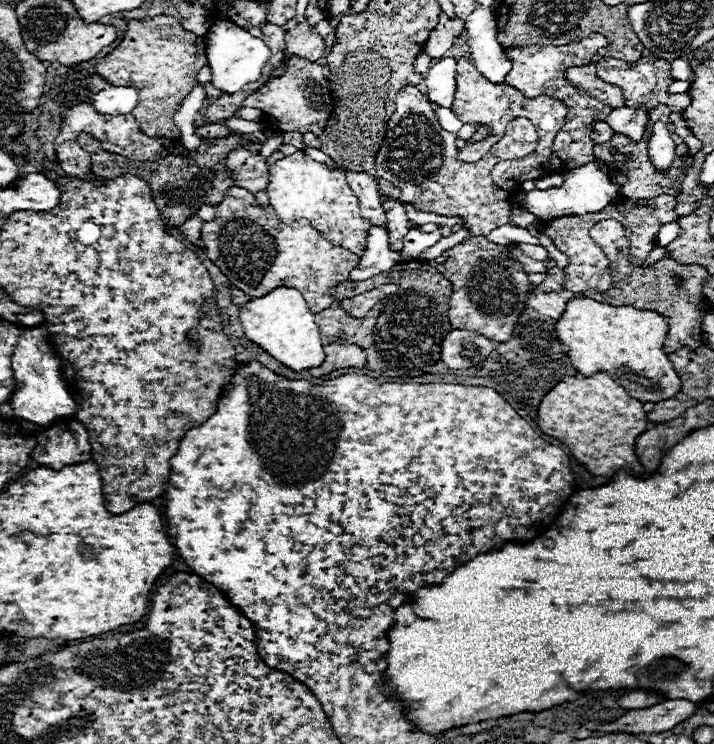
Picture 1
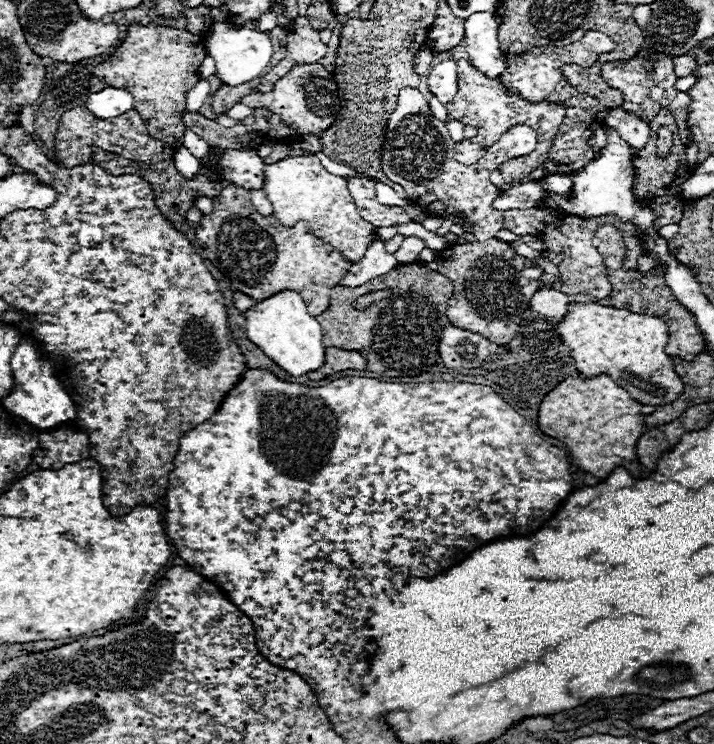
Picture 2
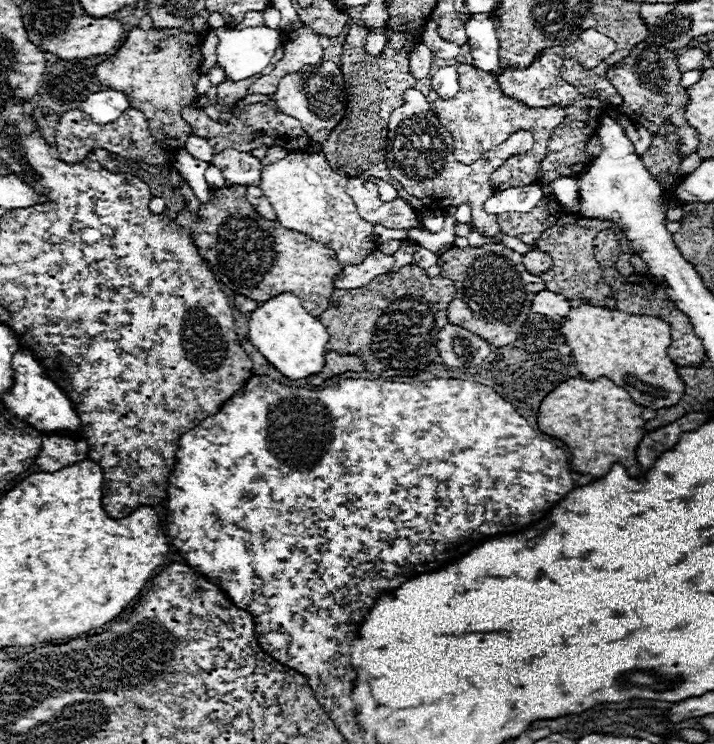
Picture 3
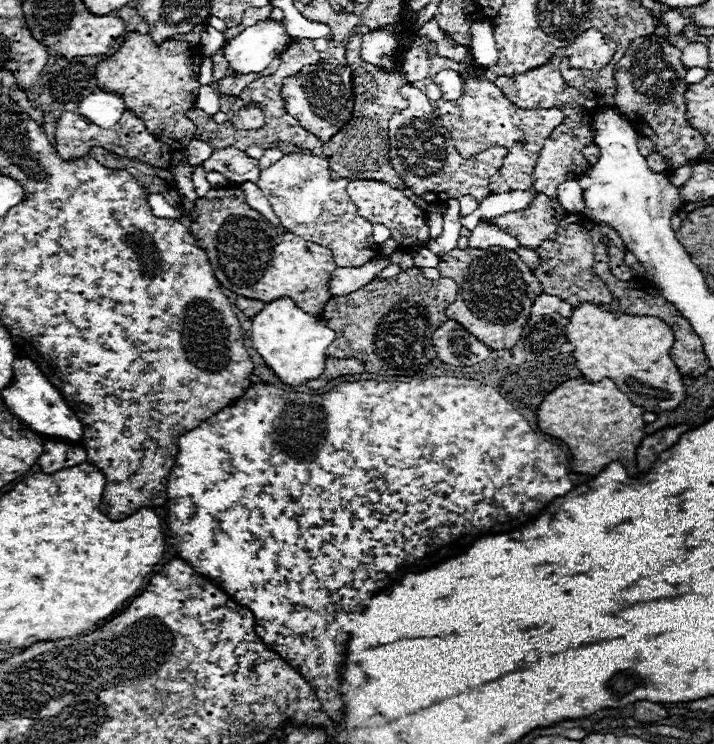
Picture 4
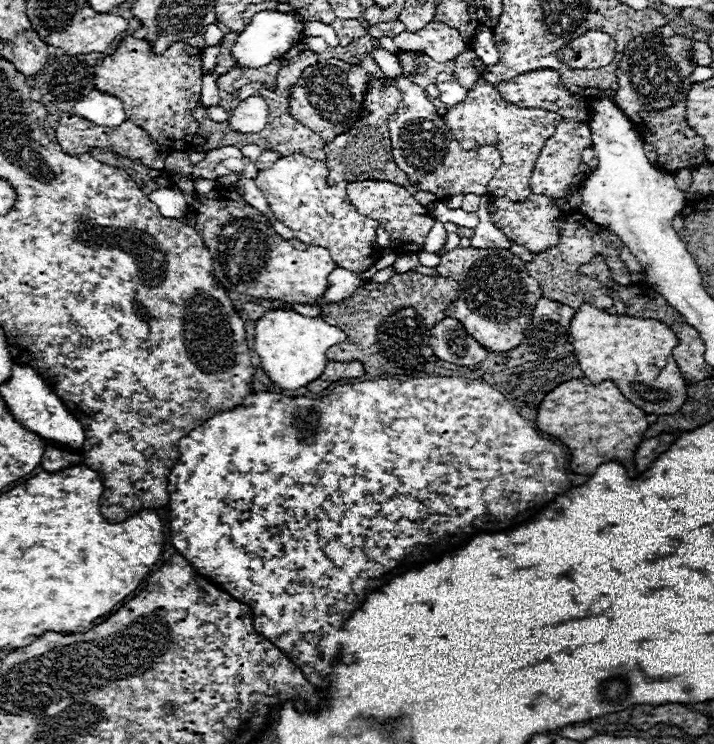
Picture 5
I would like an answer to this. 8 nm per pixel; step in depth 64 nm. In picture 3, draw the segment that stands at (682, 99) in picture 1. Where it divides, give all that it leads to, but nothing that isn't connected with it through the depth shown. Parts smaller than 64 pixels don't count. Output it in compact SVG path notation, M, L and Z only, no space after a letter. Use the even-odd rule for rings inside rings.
M638 42L632 50L630 56L624 58L622 62L614 64L608 70L608 78L622 96L622 104L618 106L618 112L630 118L632 122L644 126L652 136L664 126L664 122L674 126L674 132L678 136L678 150L680 158L688 158L692 152L698 150L698 132L686 124L684 112L688 106L688 94L686 88L680 84L682 72L678 70L676 62L676 52L664 50L662 46L656 46L656 42Z

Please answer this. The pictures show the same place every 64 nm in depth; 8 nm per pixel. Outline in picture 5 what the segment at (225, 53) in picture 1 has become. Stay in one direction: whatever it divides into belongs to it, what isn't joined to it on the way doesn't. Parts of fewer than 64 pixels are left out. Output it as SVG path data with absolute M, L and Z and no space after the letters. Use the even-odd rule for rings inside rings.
M262 10L252 16L246 30L238 36L238 40L232 48L232 54L234 54L238 66L260 68L260 66L266 66L268 62L280 58L282 54L286 54L302 38L304 38L302 36L302 22L296 20L292 14L278 12L278 10Z

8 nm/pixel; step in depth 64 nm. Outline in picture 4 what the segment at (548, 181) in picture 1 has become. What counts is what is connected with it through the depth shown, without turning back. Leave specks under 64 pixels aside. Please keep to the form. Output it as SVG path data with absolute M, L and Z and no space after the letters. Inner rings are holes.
M576 180L558 186L558 200L568 212L582 212L582 190Z

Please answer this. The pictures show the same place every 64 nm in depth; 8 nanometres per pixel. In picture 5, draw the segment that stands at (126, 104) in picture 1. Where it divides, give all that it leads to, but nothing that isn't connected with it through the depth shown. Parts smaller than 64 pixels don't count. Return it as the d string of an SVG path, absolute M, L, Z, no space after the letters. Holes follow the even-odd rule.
M92 90L88 96L84 96L82 100L78 100L72 108L72 112L76 116L82 116L98 126L106 126L106 128L116 128L120 124L124 124L126 120L126 112L122 108L122 102L116 96Z

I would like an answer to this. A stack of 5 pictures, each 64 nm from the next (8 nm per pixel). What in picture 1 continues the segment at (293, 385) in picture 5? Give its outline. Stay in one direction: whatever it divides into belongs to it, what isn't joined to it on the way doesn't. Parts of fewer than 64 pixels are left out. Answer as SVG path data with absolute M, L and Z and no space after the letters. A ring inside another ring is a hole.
M278 288L262 298L250 300L240 308L240 320L244 326L246 338L264 348L278 362L288 366L294 372L316 368L324 362L324 346L320 340L318 324L314 322L314 314L306 308L304 296L294 288Z

